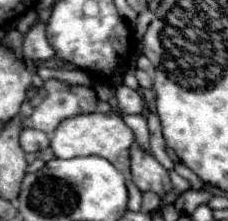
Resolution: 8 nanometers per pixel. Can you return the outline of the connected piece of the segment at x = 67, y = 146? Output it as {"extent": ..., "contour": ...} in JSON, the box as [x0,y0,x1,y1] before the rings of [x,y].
{"extent":[51,112,135,172],"contour":[[[93,112],[93,114],[79,114],[75,118],[65,118],[51,136],[51,150],[57,158],[75,158],[75,156],[101,156],[109,160],[121,172],[129,170],[129,148],[135,142],[131,128],[115,114],[107,112]]]}

